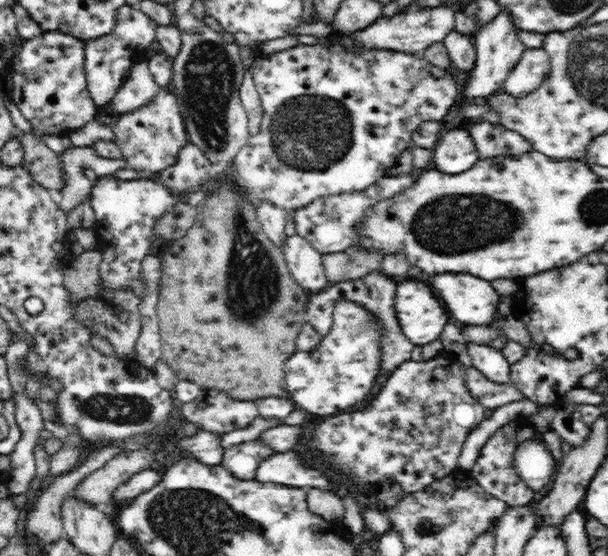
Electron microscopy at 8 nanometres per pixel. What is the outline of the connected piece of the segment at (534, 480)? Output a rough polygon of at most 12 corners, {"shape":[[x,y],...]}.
{"shape":[[523,442],[514,464],[535,492],[551,484],[557,468],[545,443]]}

